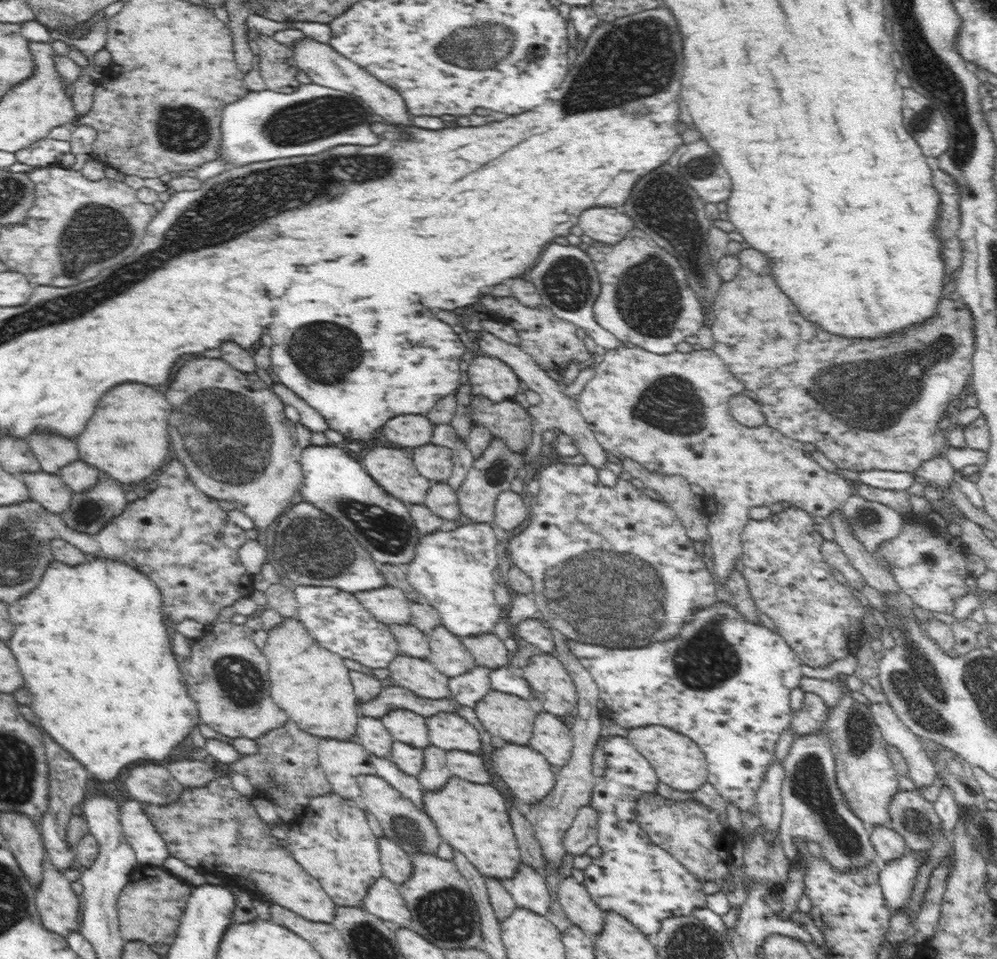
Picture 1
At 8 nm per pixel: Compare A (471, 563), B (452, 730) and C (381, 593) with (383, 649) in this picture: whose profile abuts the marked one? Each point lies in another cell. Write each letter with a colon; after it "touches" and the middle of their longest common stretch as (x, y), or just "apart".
A: apart
B: apart
C: touches (369, 611)

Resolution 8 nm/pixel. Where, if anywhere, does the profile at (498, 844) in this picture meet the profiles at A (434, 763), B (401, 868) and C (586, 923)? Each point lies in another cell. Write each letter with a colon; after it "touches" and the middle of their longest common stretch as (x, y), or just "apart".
A: touches (440, 788)
B: apart
C: apart

